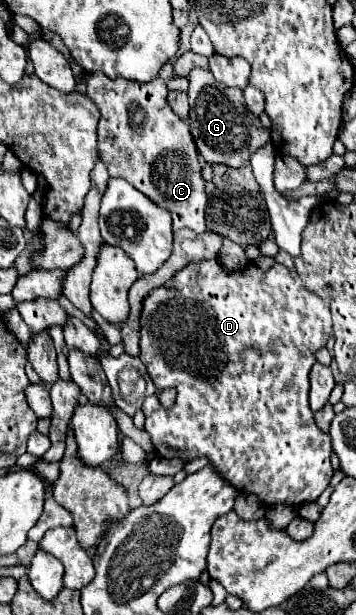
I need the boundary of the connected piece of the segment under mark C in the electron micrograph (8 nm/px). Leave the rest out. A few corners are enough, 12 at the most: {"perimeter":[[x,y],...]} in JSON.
{"perimeter":[[83,72],[101,110],[99,156],[205,232],[205,180],[189,126],[151,82]]}

